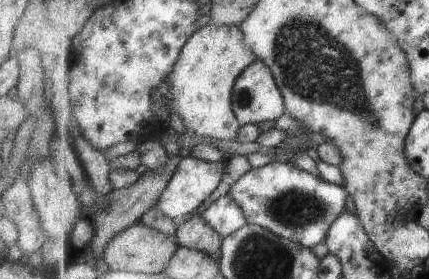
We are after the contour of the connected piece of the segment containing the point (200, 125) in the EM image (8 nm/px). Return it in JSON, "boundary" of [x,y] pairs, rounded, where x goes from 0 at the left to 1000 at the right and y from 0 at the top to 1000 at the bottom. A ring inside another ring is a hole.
{"boundary":[[[487,82],[445,133],[443,151],[427,176],[424,208],[417,211],[408,251],[399,265],[401,319],[392,337],[401,391],[410,391],[429,430],[441,480],[471,487],[469,495],[497,495],[506,505],[513,498],[555,502],[566,444],[548,401],[548,305],[557,276],[599,215],[604,215],[604,197],[597,197],[597,186],[578,168],[564,90],[510,93],[501,82]]]}

